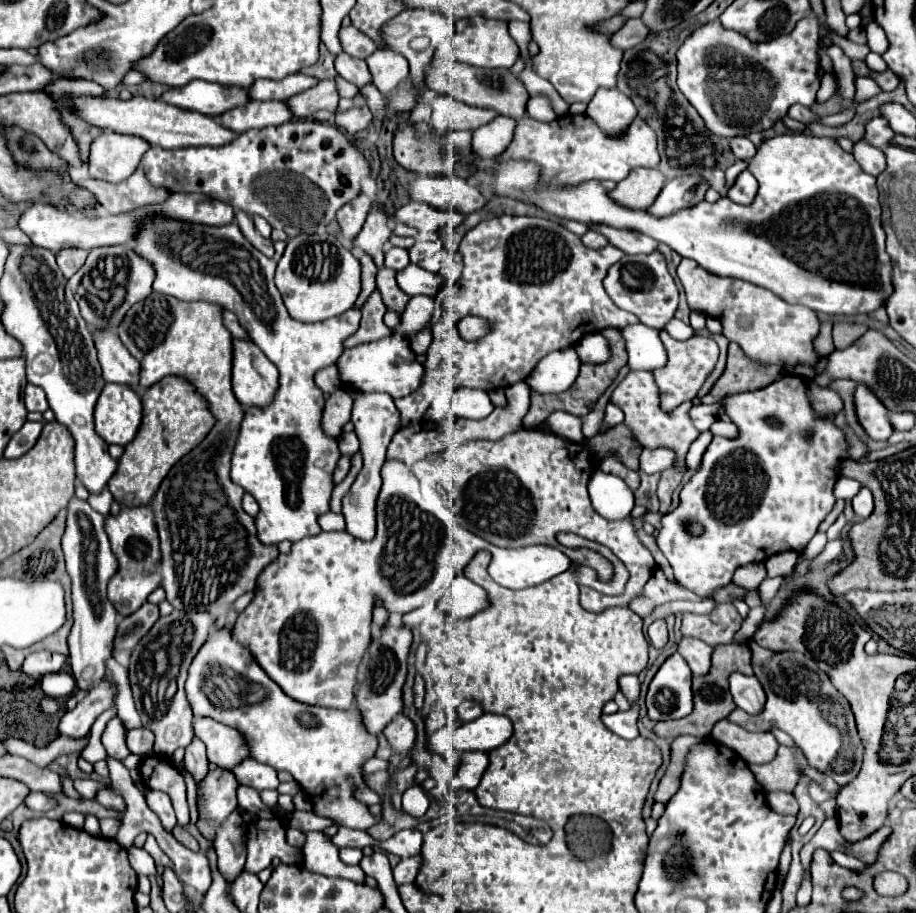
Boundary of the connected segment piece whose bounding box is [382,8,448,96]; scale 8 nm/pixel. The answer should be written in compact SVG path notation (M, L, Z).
M408 8L402 14L398 14L396 18L392 18L388 24L384 24L384 28L382 28L382 38L388 42L388 48L400 52L408 60L412 82L416 84L416 88L420 88L422 96L428 90L424 84L424 70L426 70L428 62L432 60L436 46L442 42L442 38L446 34L448 34L448 18L440 12L422 10L422 8L412 8L412 10Z

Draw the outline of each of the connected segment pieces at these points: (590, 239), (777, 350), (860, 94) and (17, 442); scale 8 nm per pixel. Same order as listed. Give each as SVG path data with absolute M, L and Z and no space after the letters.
M588 230L586 236L582 238L582 242L584 242L586 246L590 246L590 248L602 248L602 246L610 244L608 238L604 238L604 234L600 234L600 232L596 232L596 230Z
M682 258L678 266L678 278L686 290L690 308L694 312L718 318L722 322L722 334L730 342L738 342L750 358L764 364L816 362L812 338L818 334L820 322L814 310L800 304L788 304L774 292L750 282L710 274L700 264L688 258Z
M867 76L857 77L857 79L855 79L855 86L855 100L858 102L870 99L881 92L877 83Z
M26 422L8 442L4 456L6 458L20 458L22 454L26 454L38 440L42 432L42 422Z

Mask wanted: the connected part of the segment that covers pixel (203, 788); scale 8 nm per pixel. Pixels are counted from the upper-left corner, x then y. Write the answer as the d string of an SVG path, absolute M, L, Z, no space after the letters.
M210 772L198 790L198 828L206 840L214 840L218 826L236 808L238 780L232 772Z

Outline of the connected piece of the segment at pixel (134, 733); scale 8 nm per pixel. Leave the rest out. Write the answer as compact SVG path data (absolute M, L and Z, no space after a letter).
M132 728L128 730L126 744L132 754L148 754L154 746L154 736L148 728Z

